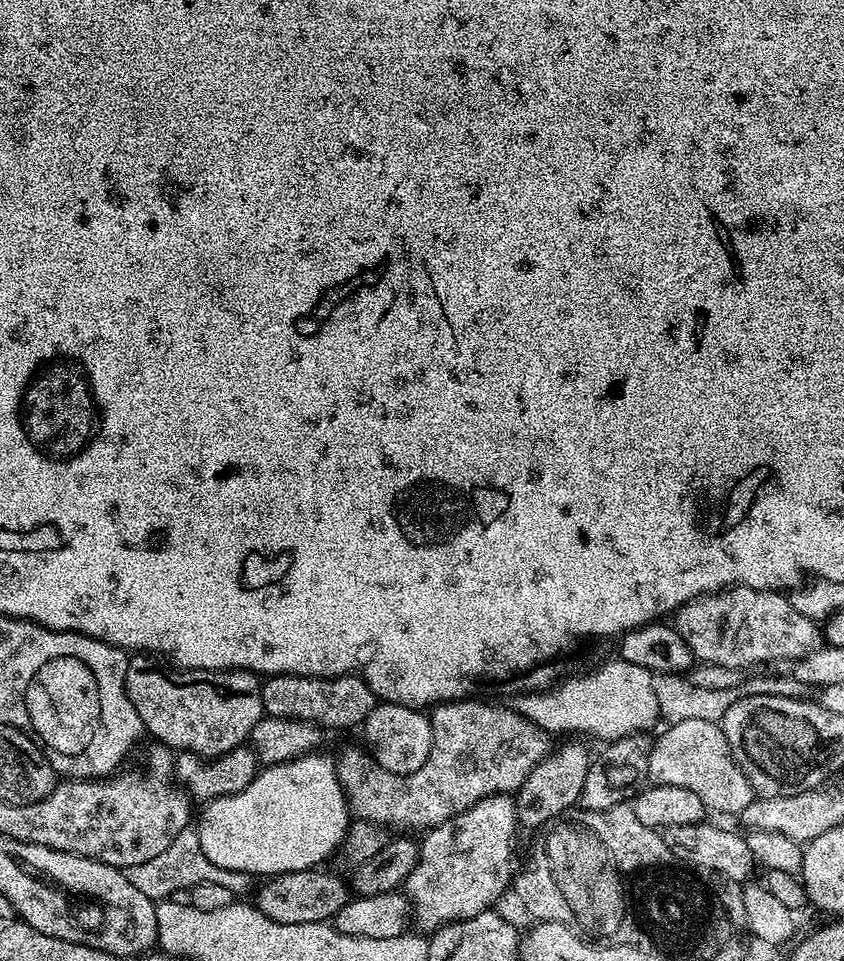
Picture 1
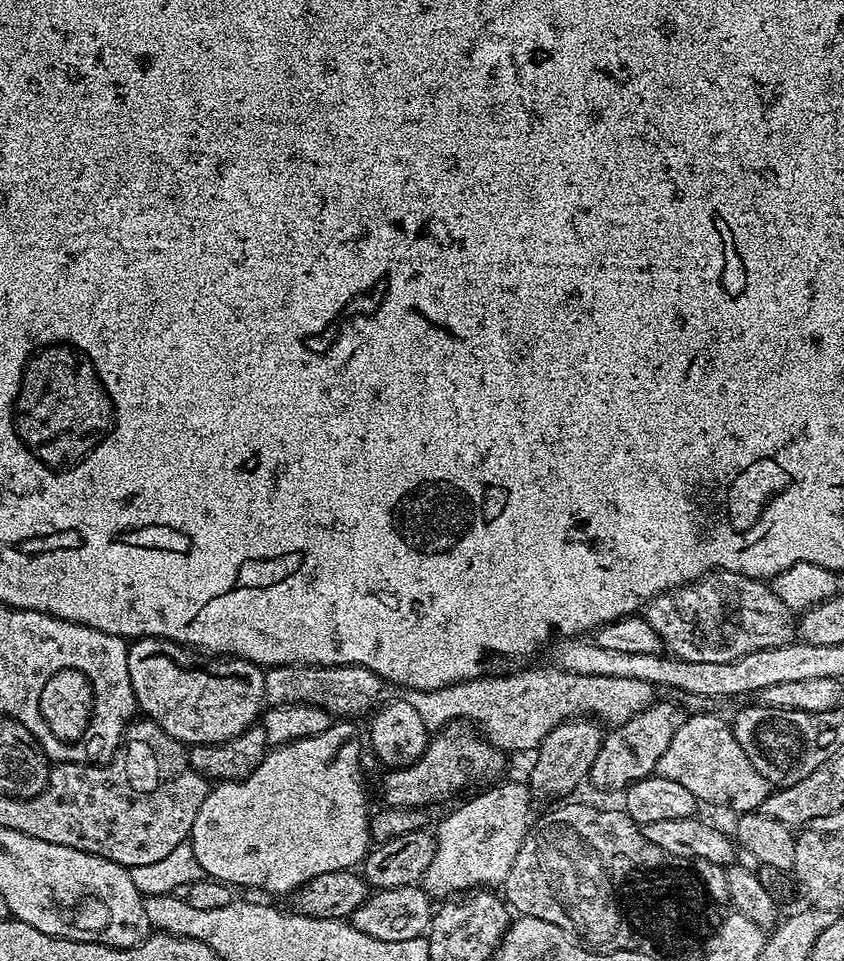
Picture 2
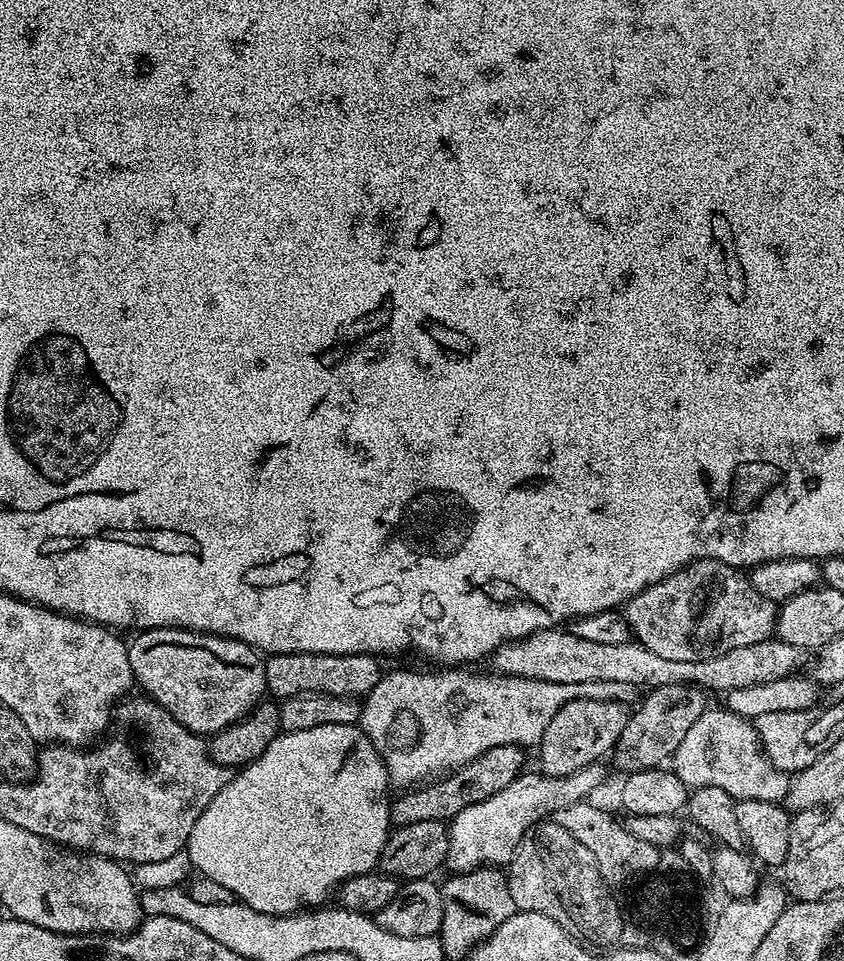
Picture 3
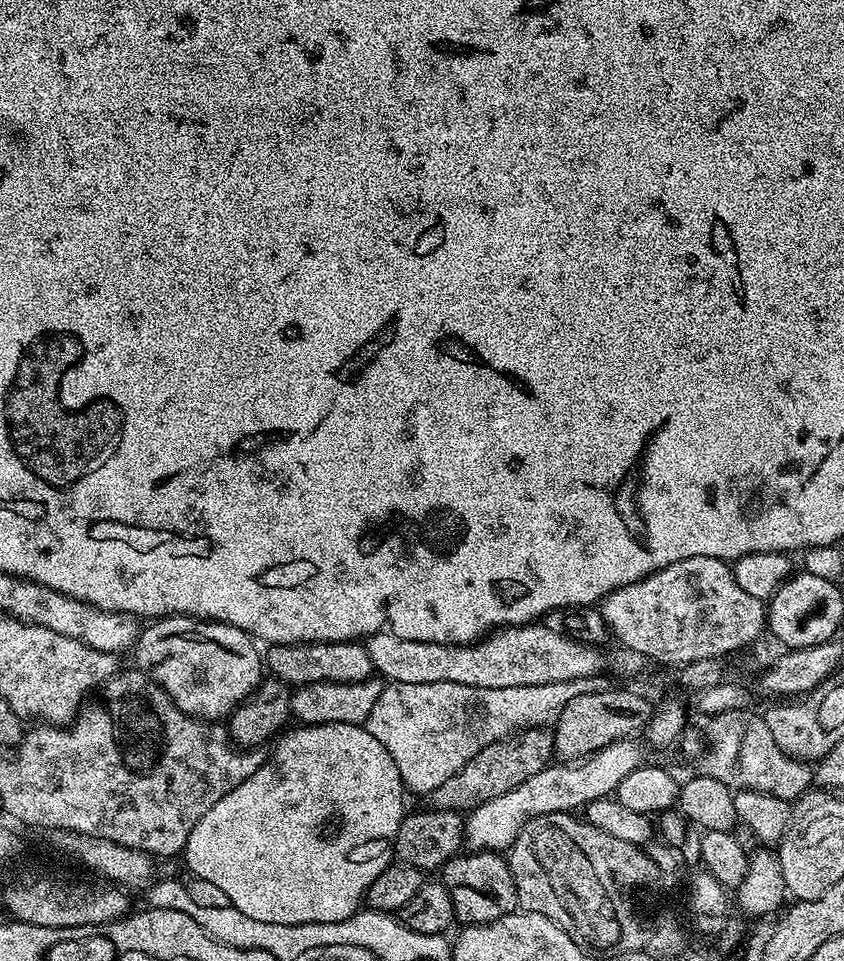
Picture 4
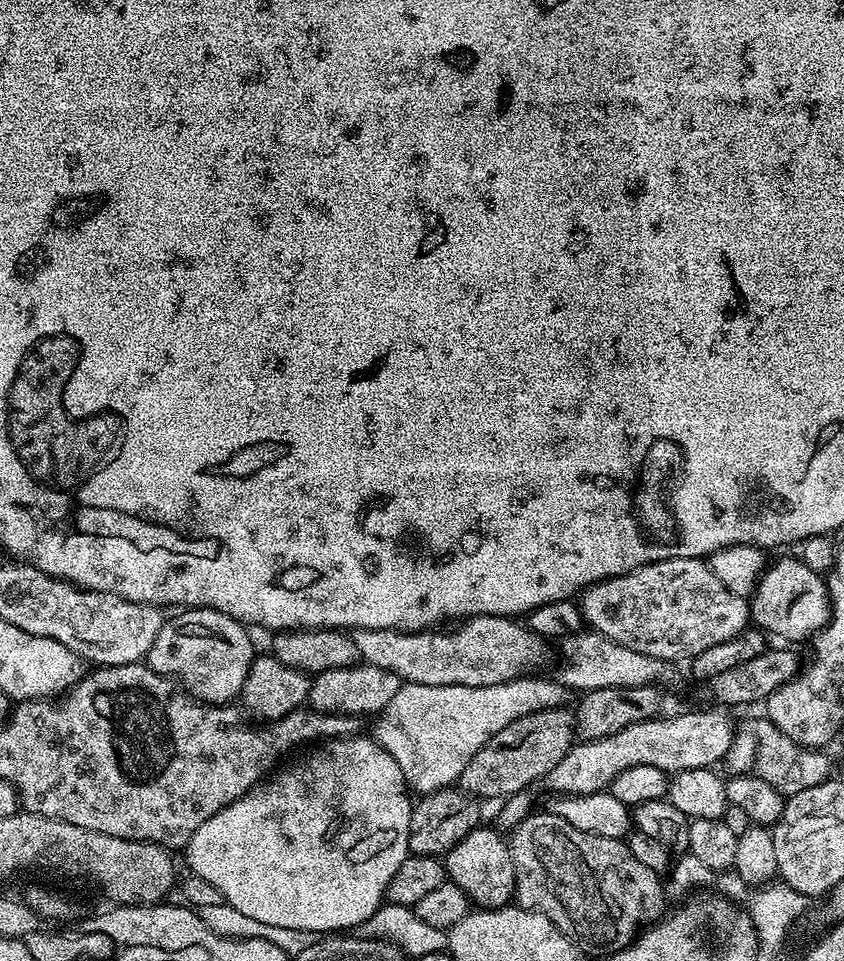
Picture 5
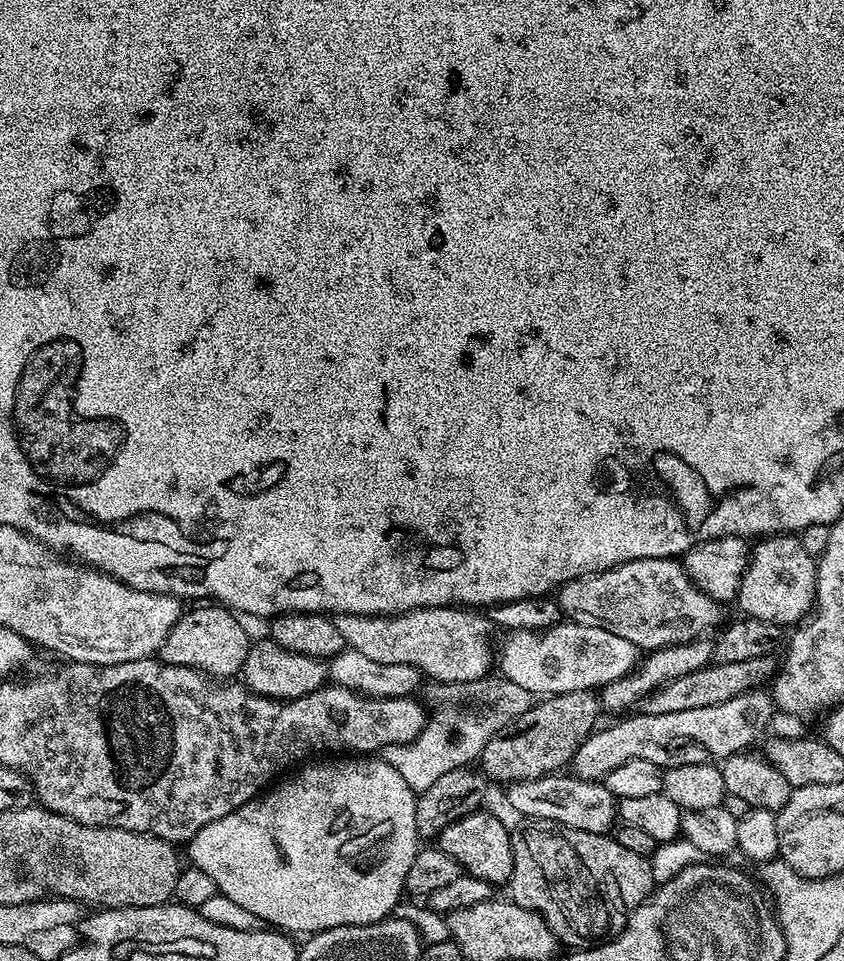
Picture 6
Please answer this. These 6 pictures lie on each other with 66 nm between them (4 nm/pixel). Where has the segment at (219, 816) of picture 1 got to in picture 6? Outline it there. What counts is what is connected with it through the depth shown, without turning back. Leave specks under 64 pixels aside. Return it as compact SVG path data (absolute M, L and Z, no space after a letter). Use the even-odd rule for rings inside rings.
M324 758L309 763L304 766L309 768L301 767L297 776L281 779L255 800L226 814L226 818L218 818L210 822L210 826L202 826L202 830L198 830L186 845L192 859L189 861L214 878L219 895L231 898L245 910L252 910L254 918L262 918L265 925L283 929L288 934L311 934L334 926L366 926L389 919L405 895L406 874L410 874L416 854L422 847L422 837L416 825L417 793L406 784L401 774L385 771L380 788L384 792L392 791L392 816L388 812L380 812L384 804L376 800L372 804L376 813L372 816L372 824L368 824L368 808L364 805L368 796L368 780L364 776L354 777L352 784L357 792L348 796L348 764L344 760L347 759ZM391 820L392 853L388 853L384 848L376 848L376 840L380 844L387 842Z

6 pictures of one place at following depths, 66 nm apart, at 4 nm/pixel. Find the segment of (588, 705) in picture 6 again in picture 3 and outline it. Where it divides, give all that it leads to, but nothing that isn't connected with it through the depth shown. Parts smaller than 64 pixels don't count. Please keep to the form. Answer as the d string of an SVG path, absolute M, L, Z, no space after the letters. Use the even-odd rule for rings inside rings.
M519 745L494 746L485 753L474 757L468 764L450 771L443 778L433 779L415 790L404 790L391 801L390 818L396 828L414 826L414 822L450 822L466 806L475 806L478 802L486 802L486 798L498 794L505 786L510 786L514 778L525 771L525 749Z

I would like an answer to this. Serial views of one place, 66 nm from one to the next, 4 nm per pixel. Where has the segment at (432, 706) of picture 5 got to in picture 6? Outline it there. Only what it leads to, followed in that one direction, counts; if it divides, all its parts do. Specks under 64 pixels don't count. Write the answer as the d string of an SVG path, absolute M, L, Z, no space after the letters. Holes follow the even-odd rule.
M487 676L470 683L439 685L432 682L427 686L427 698L434 704L441 703L440 710L425 721L417 739L408 744L392 744L382 752L389 769L401 774L406 784L418 794L434 786L443 774L475 763L489 738L515 721L532 705L531 695L522 686L498 676ZM464 704L482 704L486 710L476 712L472 708L460 709Z

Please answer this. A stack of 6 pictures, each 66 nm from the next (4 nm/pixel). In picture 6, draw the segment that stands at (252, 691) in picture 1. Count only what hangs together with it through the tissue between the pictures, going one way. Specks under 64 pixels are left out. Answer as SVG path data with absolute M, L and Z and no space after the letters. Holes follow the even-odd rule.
M196 606L193 612L185 611L172 627L166 642L158 653L165 664L196 668L213 678L236 678L244 671L246 654L250 647L248 632L237 617L223 606Z

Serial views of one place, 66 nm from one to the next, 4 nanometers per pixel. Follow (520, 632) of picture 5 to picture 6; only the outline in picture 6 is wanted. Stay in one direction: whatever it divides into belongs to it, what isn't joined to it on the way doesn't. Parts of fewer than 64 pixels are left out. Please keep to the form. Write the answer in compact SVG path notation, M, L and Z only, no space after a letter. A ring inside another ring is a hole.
M464 606L416 608L395 616L359 616L342 612L335 621L351 651L366 654L366 658L374 662L409 664L439 685L474 682L487 677L494 668L494 644L492 648L488 641L494 625L487 615Z

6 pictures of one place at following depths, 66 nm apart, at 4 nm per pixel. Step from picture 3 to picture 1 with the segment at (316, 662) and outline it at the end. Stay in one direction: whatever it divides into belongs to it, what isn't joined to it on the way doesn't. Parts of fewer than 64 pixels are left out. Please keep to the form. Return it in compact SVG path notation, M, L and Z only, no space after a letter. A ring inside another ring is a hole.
M363 675L351 676L269 676L261 683L262 706L265 716L286 718L287 720L301 720L316 724L321 730L328 728L356 728L359 729L367 720L367 716L376 707L378 698L374 690L370 690L368 681Z

